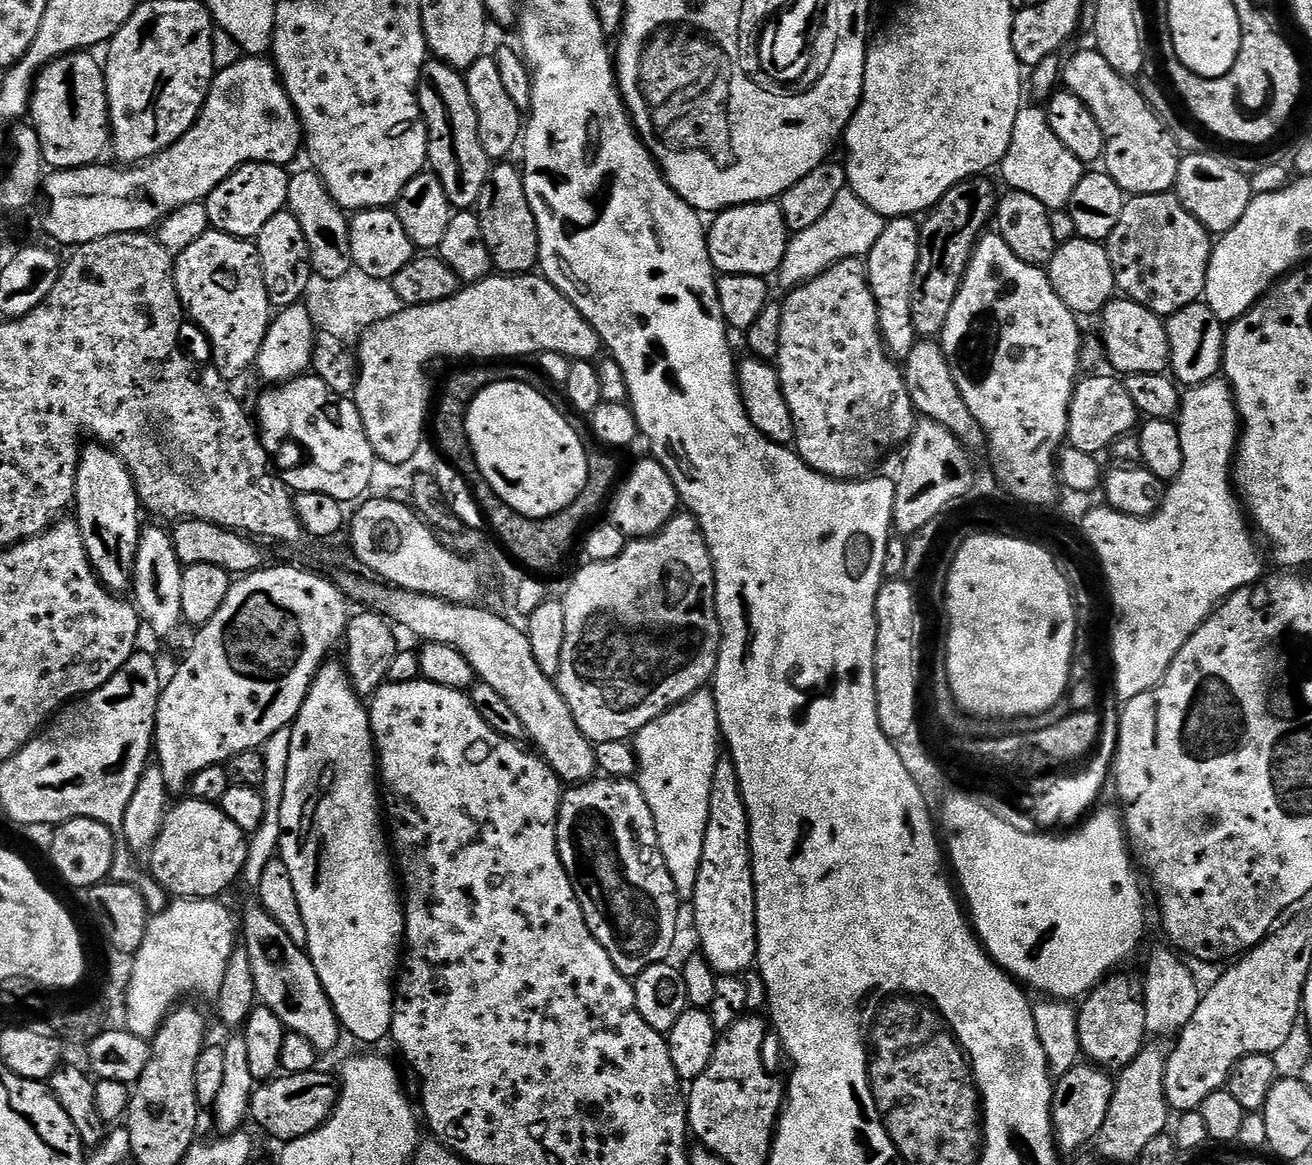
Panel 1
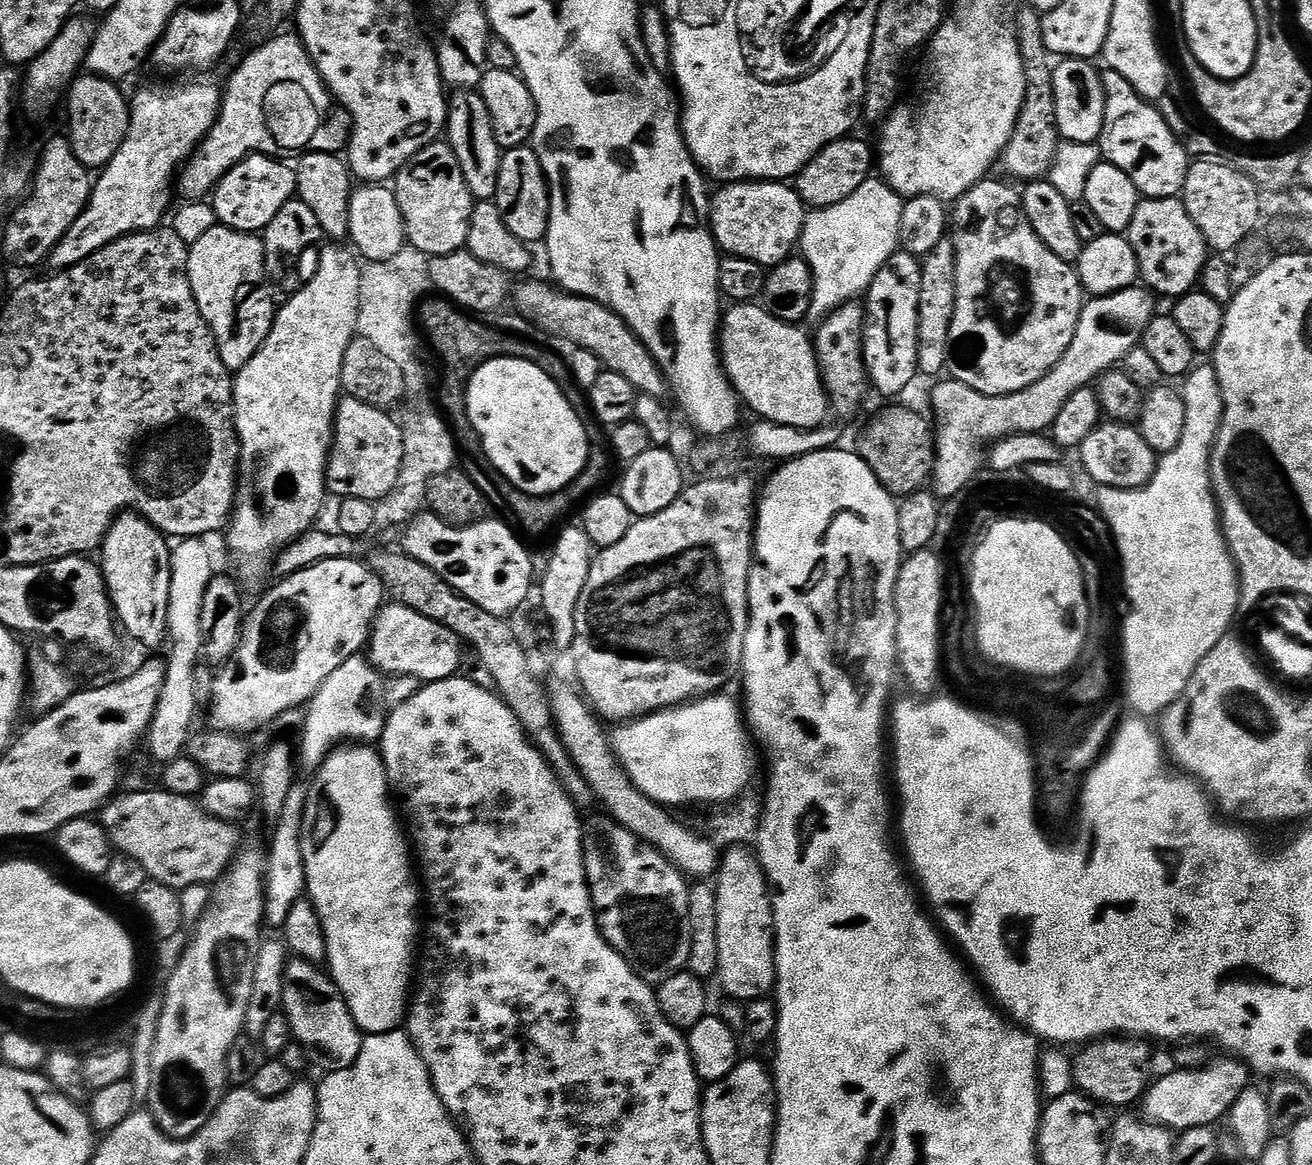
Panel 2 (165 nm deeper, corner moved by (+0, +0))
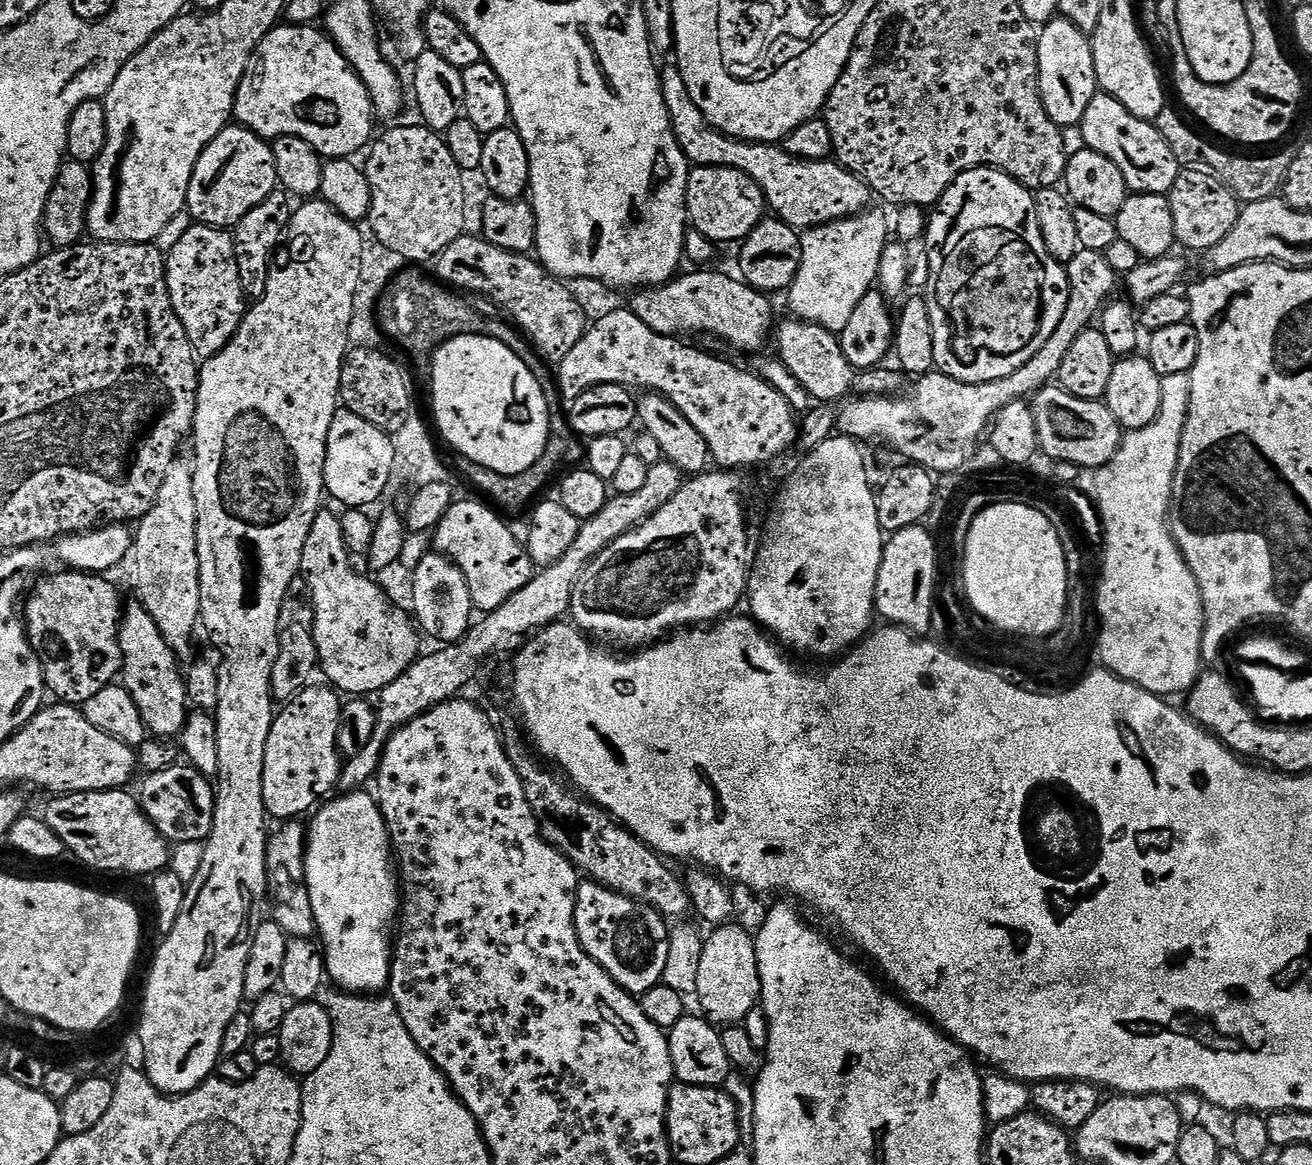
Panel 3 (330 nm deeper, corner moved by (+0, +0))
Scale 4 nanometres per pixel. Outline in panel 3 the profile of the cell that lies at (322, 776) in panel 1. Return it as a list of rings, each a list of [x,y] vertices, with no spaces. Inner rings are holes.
[[[348,790],[340,795],[344,796],[338,797],[337,800],[329,799],[315,813],[315,816],[317,816],[316,821],[312,824],[312,828],[310,824],[310,831],[306,838],[306,866],[308,869],[306,874],[306,889],[308,891],[310,906],[313,907],[313,914],[316,918],[318,940],[324,950],[324,961],[328,967],[328,980],[331,983],[341,984],[344,990],[352,994],[380,994],[389,987],[392,978],[394,929],[397,927],[398,917],[402,911],[402,885],[398,879],[397,869],[394,867],[394,853],[390,833],[384,821],[384,816],[380,812],[377,797],[368,790]]]

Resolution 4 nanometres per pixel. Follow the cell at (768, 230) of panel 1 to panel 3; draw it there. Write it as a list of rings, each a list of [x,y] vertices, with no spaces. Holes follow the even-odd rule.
[[[695,167],[688,176],[687,204],[695,231],[717,244],[743,241],[766,214],[761,187],[745,173],[730,167]]]

